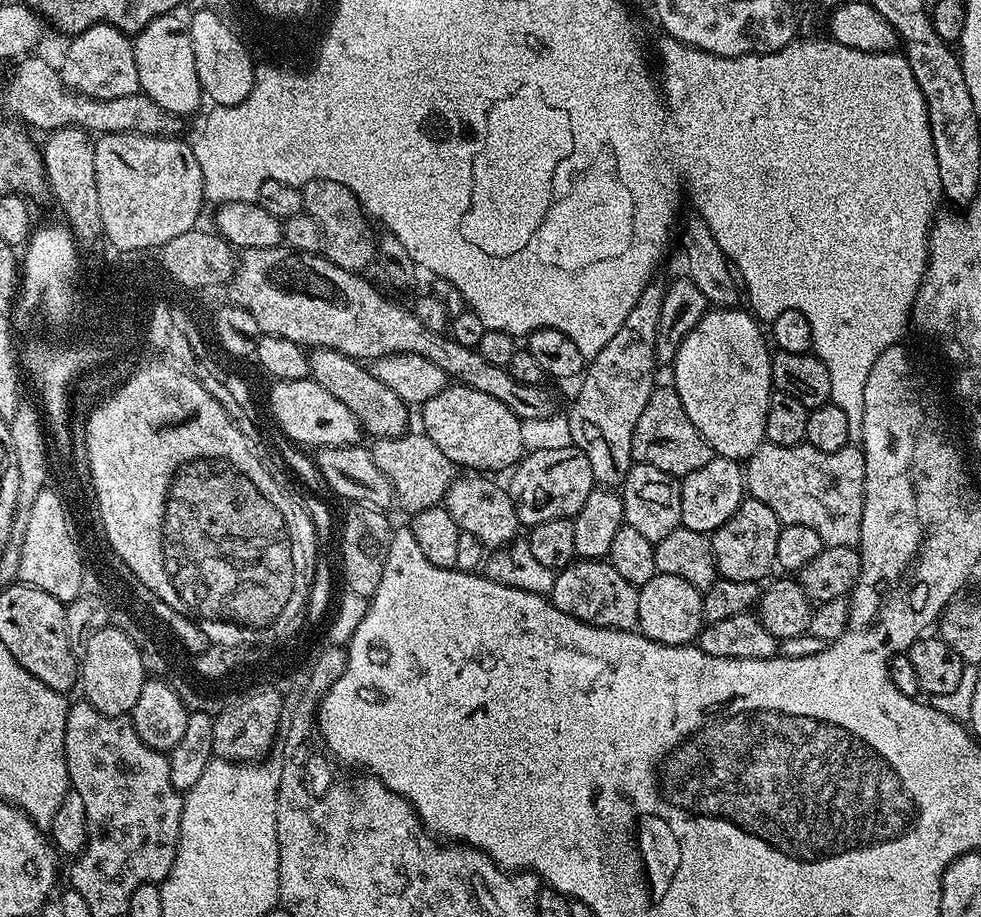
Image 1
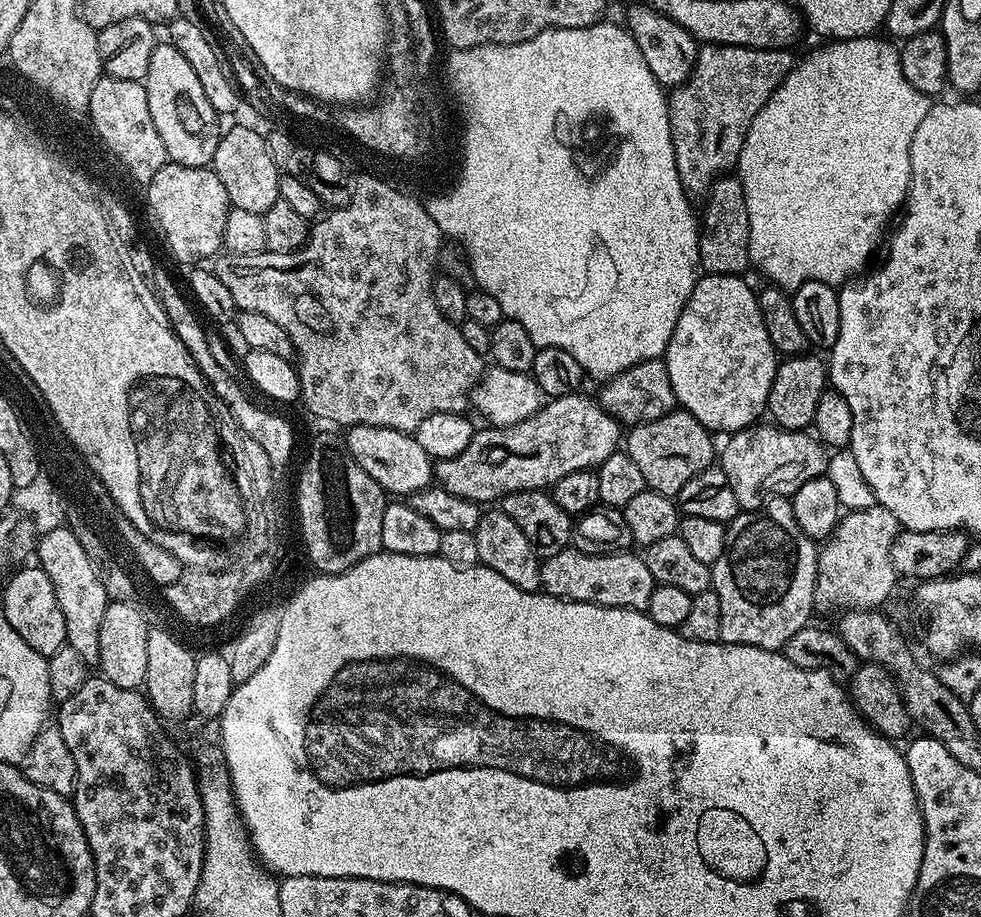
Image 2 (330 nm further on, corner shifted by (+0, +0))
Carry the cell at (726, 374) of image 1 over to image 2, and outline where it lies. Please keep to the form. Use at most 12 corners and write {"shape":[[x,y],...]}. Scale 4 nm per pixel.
{"shape":[[704,274],[666,363],[709,432],[753,427],[778,353],[744,276]]}

